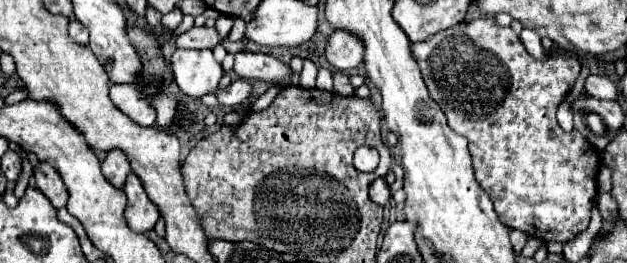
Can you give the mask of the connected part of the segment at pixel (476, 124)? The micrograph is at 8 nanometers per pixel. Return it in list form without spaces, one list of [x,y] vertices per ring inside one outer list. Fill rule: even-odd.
[[[495,18],[461,22],[441,30],[423,42],[411,44],[411,54],[449,126],[469,140],[477,182],[491,196],[501,222],[543,242],[555,240],[565,244],[581,234],[591,222],[593,202],[597,200],[599,154],[595,146],[591,146],[589,154],[587,138],[579,130],[565,132],[555,118],[557,106],[575,88],[581,68],[579,60],[557,48],[549,50],[545,60],[535,60],[527,54],[519,36],[511,28],[499,26]]]

